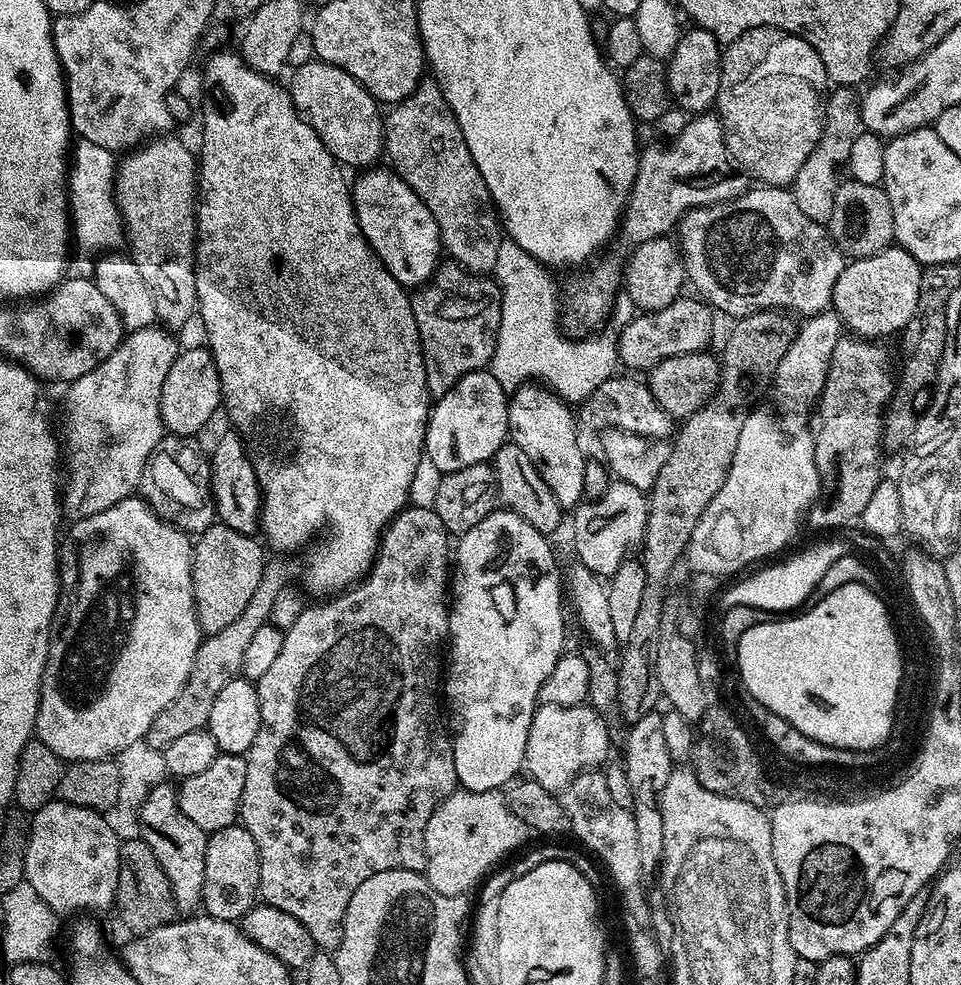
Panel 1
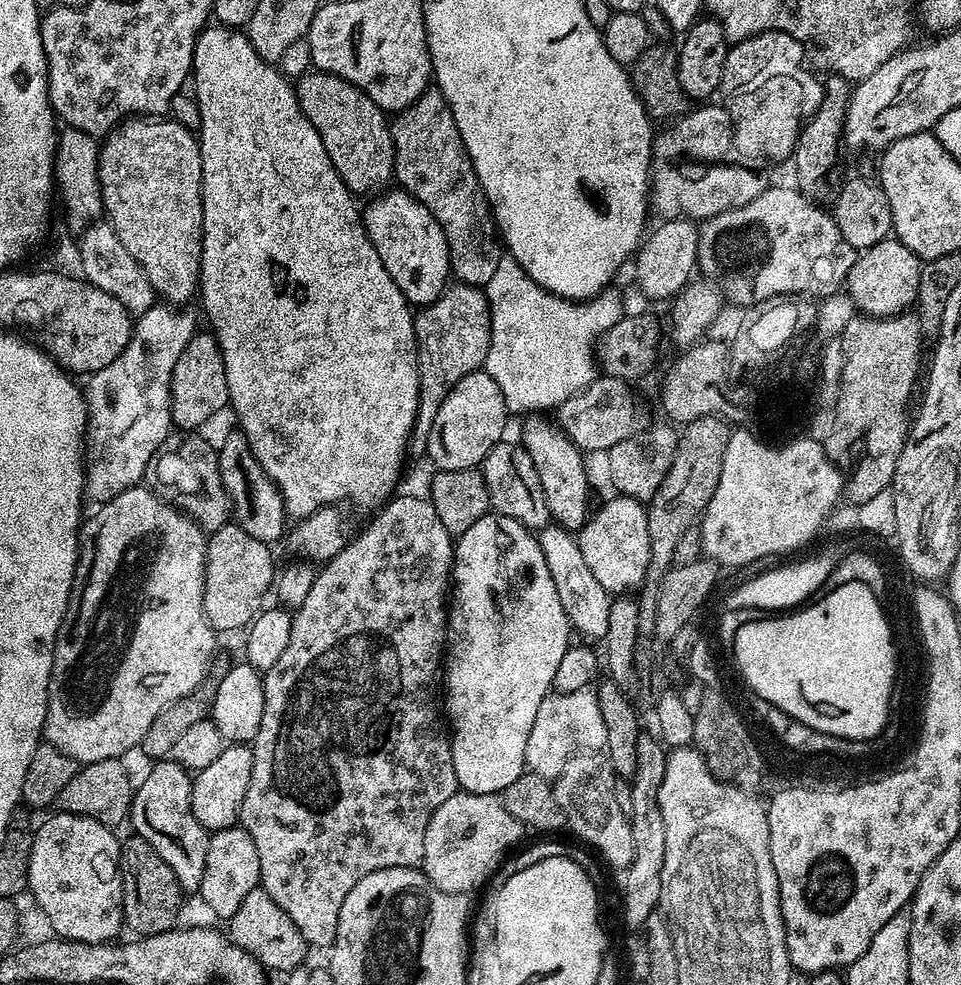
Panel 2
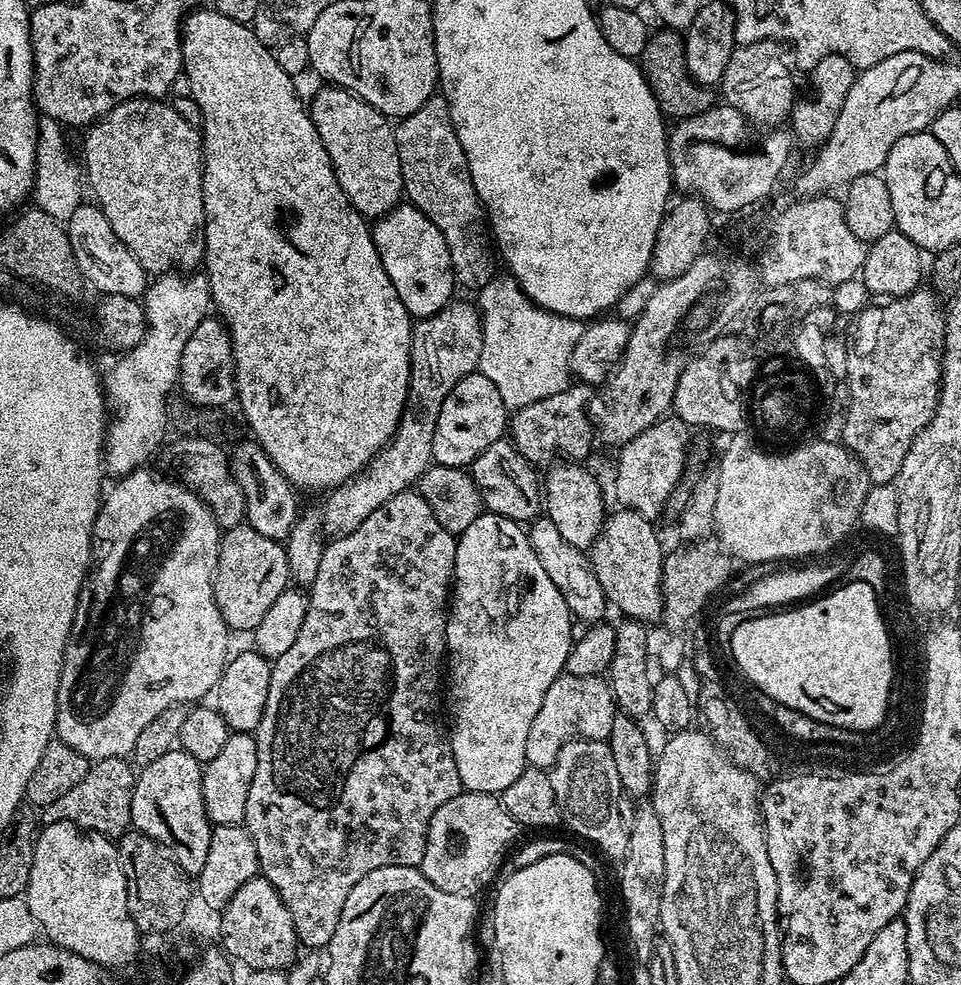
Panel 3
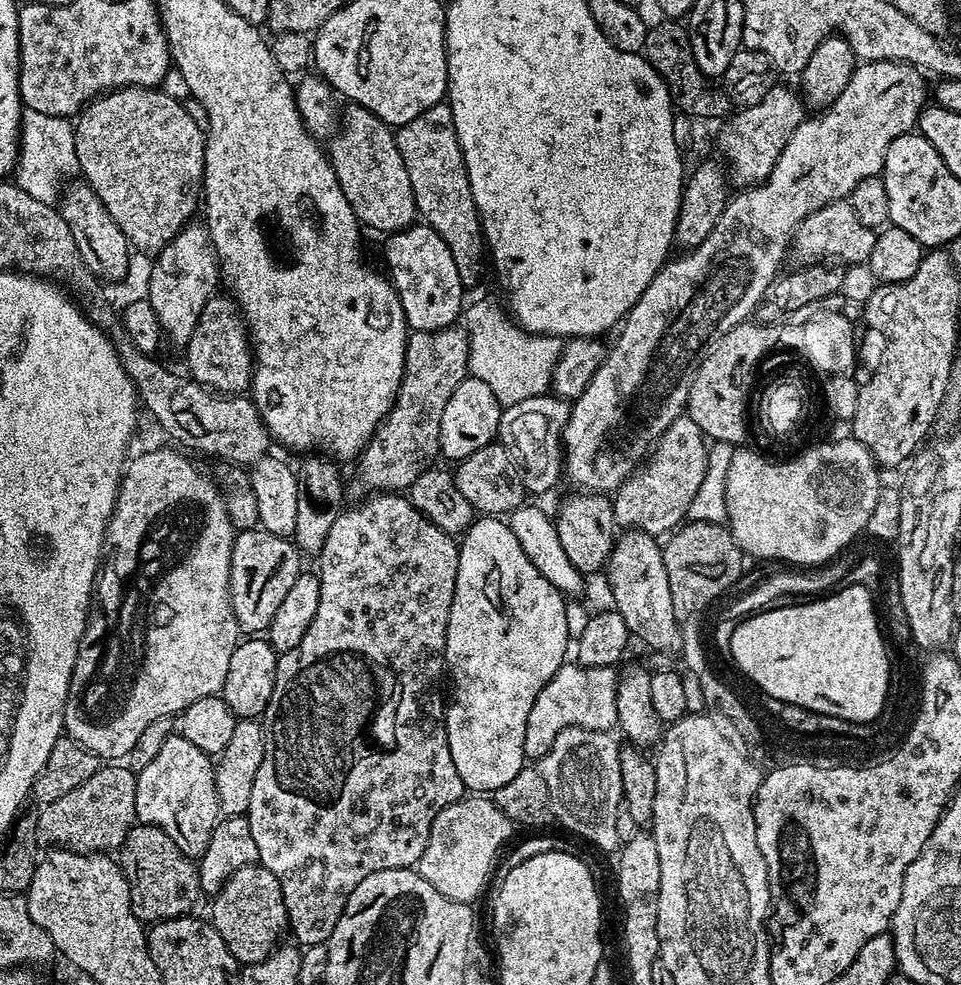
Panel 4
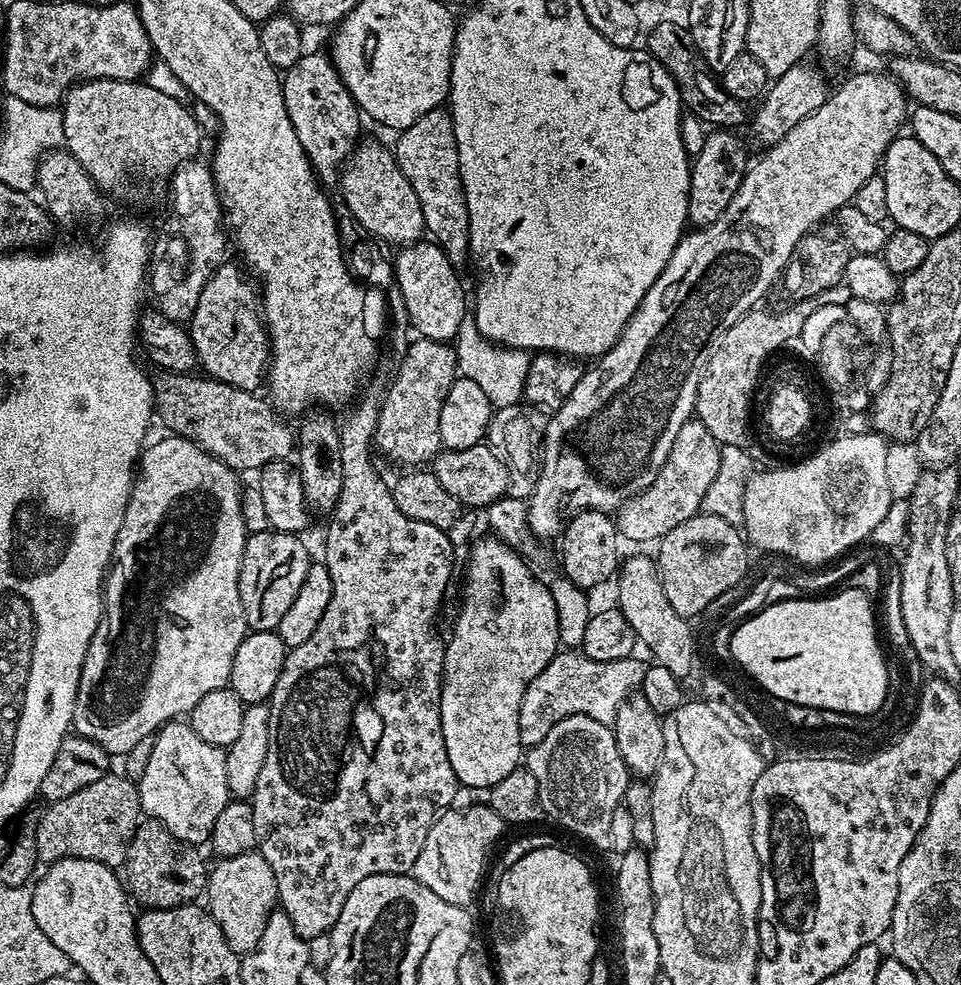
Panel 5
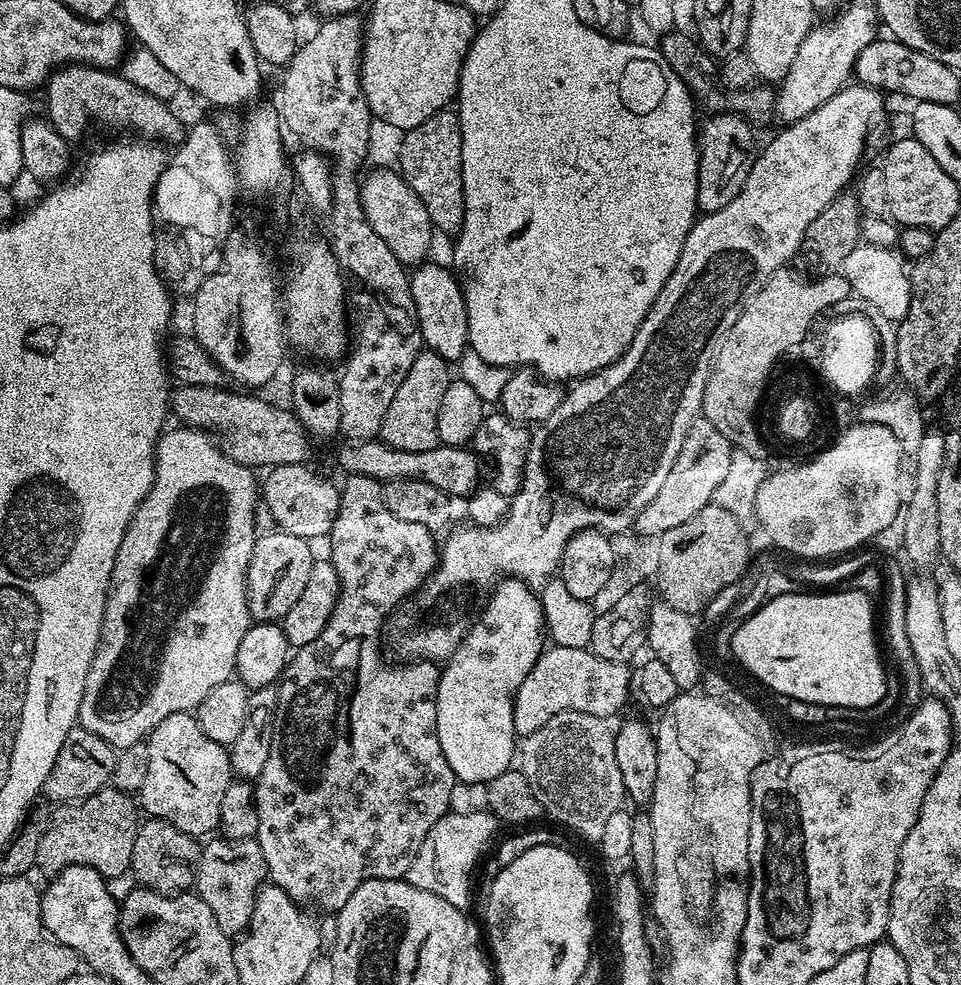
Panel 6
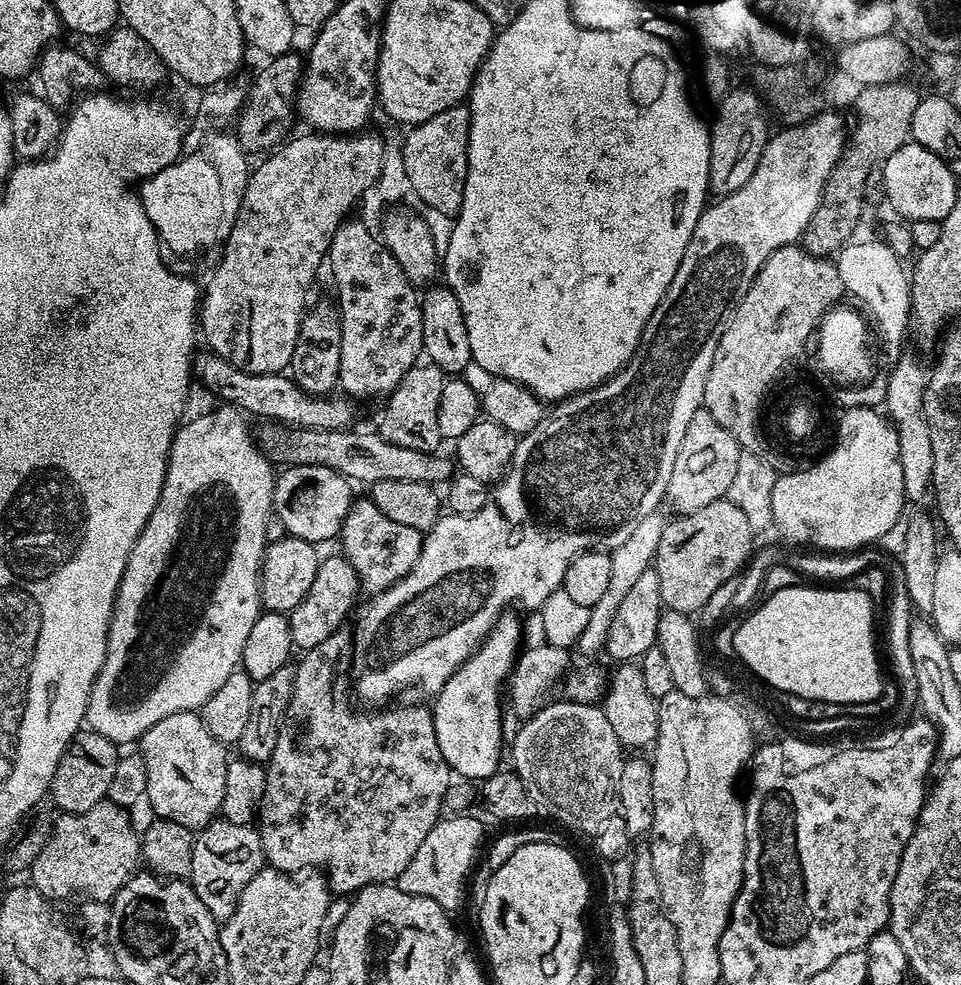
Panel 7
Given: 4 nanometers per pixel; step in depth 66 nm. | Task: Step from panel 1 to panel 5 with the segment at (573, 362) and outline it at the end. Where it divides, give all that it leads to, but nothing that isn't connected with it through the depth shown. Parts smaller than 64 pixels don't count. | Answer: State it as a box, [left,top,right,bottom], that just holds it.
[454,314,532,409]

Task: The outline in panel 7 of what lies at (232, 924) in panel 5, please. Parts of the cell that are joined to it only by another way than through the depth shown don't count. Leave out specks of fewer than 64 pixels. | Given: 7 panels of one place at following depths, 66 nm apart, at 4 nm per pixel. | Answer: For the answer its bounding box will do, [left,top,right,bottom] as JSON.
[188,818,265,922]

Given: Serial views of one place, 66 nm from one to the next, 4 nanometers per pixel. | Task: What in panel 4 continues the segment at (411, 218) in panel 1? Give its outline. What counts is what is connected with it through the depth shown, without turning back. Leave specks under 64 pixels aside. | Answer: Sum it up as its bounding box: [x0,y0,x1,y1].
[384,222,466,332]

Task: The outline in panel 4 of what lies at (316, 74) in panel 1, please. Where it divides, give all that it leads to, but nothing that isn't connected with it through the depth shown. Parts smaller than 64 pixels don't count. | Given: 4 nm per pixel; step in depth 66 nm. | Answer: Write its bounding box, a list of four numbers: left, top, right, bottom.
[326,103,418,234]

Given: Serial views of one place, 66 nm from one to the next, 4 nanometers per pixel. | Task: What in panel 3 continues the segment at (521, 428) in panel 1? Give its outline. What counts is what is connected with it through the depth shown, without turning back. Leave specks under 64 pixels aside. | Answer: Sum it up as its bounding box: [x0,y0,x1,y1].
[542,462,606,549]

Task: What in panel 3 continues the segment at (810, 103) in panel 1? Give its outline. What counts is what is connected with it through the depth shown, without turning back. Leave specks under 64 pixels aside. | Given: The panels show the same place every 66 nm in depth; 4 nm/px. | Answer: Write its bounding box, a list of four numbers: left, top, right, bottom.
[718,40,798,125]

